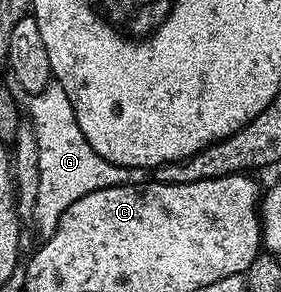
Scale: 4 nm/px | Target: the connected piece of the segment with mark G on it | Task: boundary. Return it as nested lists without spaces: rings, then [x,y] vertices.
[[[51,81],[39,95],[29,96],[28,102],[30,102],[28,123],[33,127],[36,144],[39,145],[40,169],[40,189],[37,190],[33,226],[39,236],[42,234],[42,237],[49,237],[56,229],[62,214],[68,209],[68,205],[72,205],[72,201],[80,201],[80,197],[84,197],[96,189],[119,186],[120,169],[115,163],[109,163],[104,157],[100,157],[100,153],[96,153],[96,149],[92,149],[92,145],[88,145],[84,133],[80,133],[80,125],[76,121],[72,101],[68,101],[68,93],[64,93],[64,89],[58,82]]]

